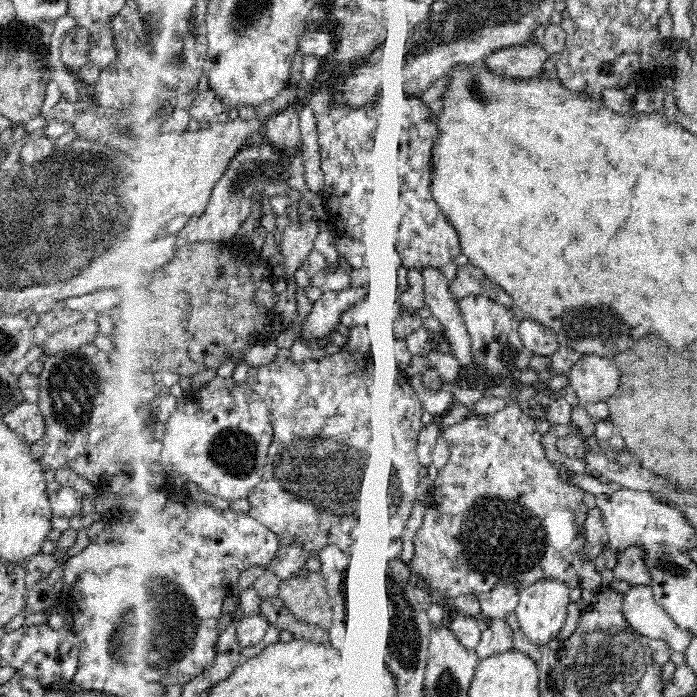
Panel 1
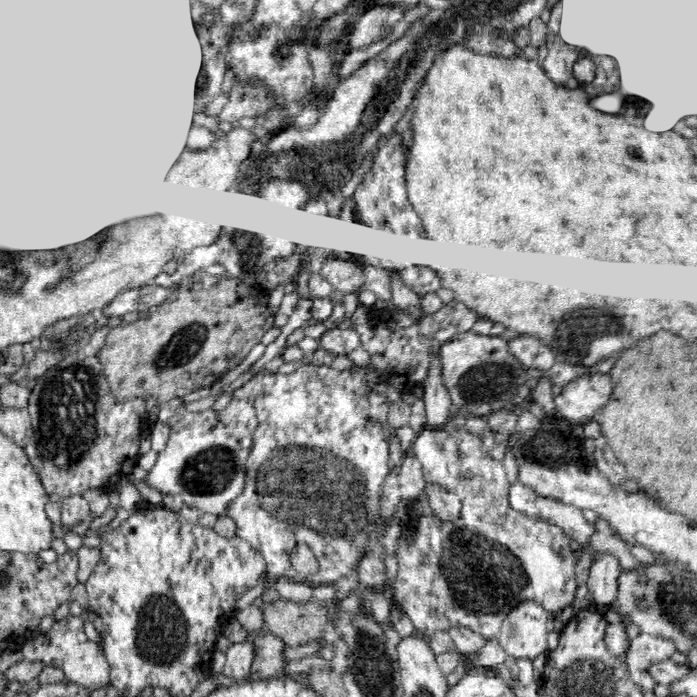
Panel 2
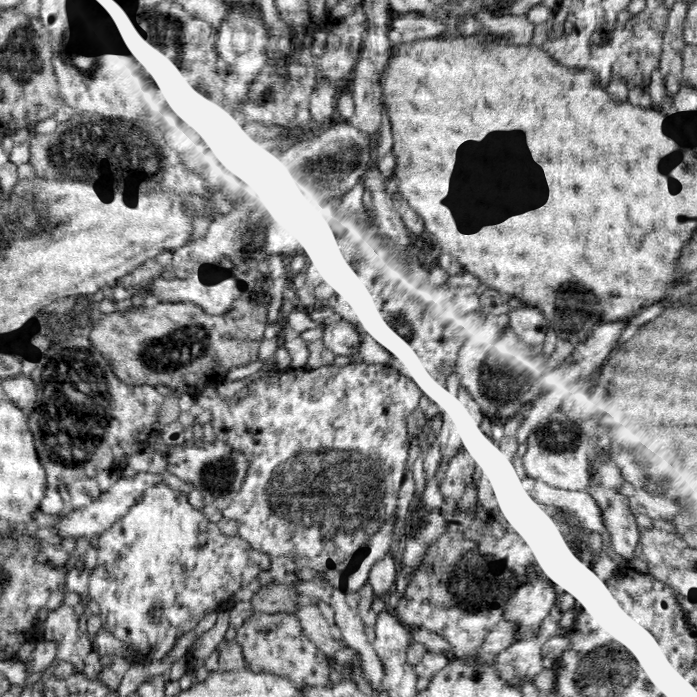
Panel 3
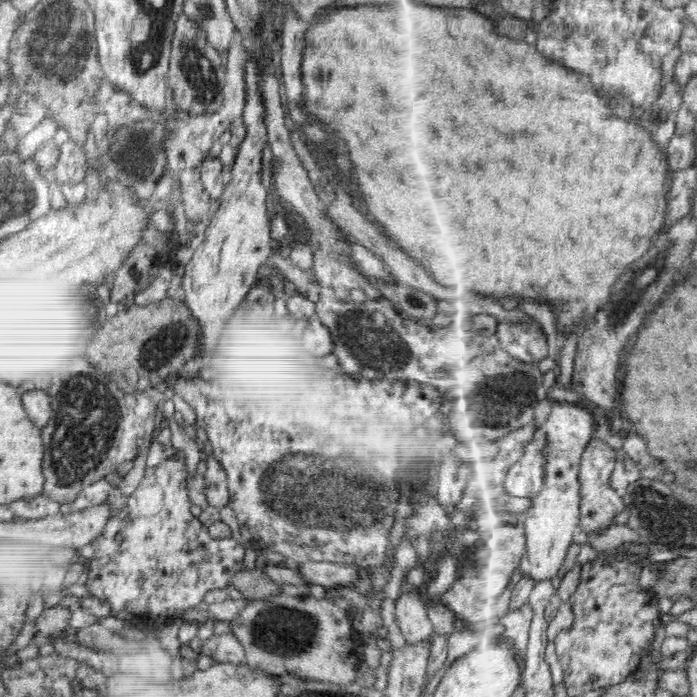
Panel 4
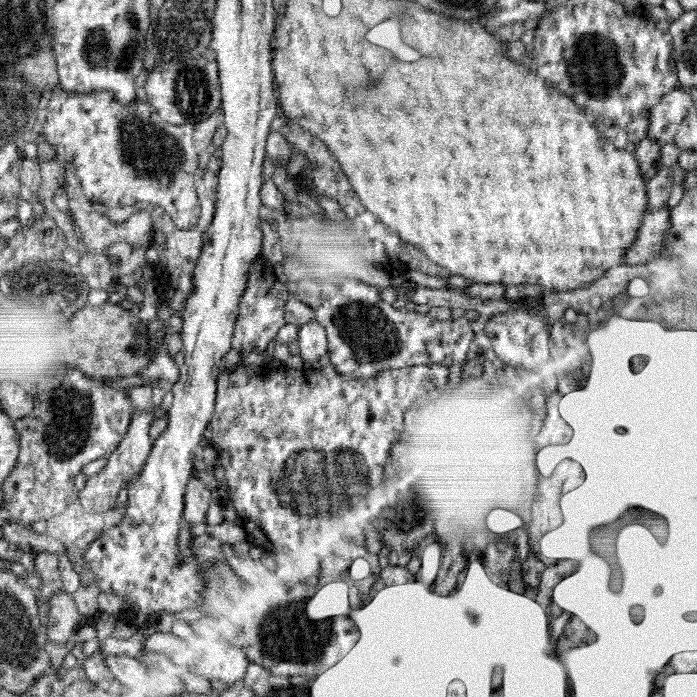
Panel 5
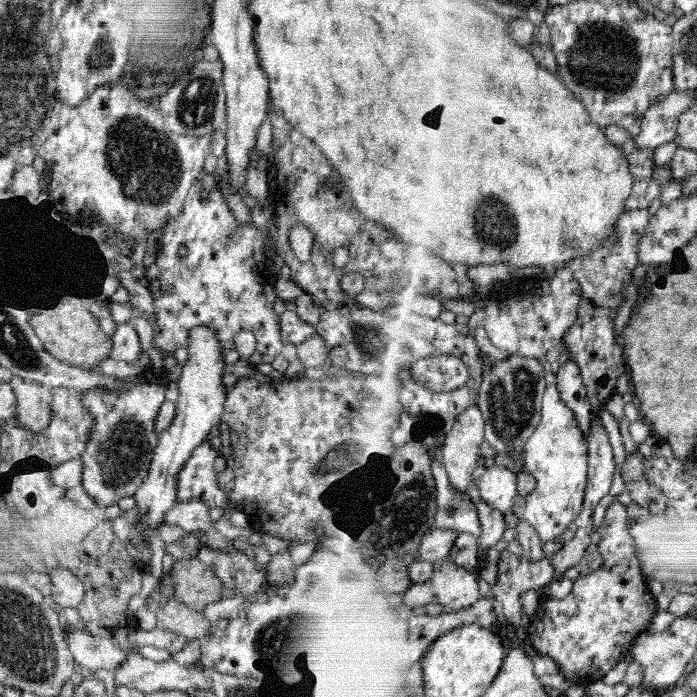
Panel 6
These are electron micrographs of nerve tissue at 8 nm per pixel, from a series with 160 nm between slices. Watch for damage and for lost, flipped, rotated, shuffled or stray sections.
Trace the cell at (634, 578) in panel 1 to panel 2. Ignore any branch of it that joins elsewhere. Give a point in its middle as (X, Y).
(603, 582)

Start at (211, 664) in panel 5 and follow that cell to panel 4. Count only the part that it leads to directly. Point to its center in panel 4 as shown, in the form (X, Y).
(224, 648)

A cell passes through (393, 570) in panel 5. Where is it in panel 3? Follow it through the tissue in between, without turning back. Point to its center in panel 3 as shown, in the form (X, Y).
(391, 644)

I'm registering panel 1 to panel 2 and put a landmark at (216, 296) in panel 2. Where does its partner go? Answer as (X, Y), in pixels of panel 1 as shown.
(199, 270)

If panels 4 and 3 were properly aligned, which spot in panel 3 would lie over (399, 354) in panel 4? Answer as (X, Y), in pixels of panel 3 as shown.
(413, 332)

